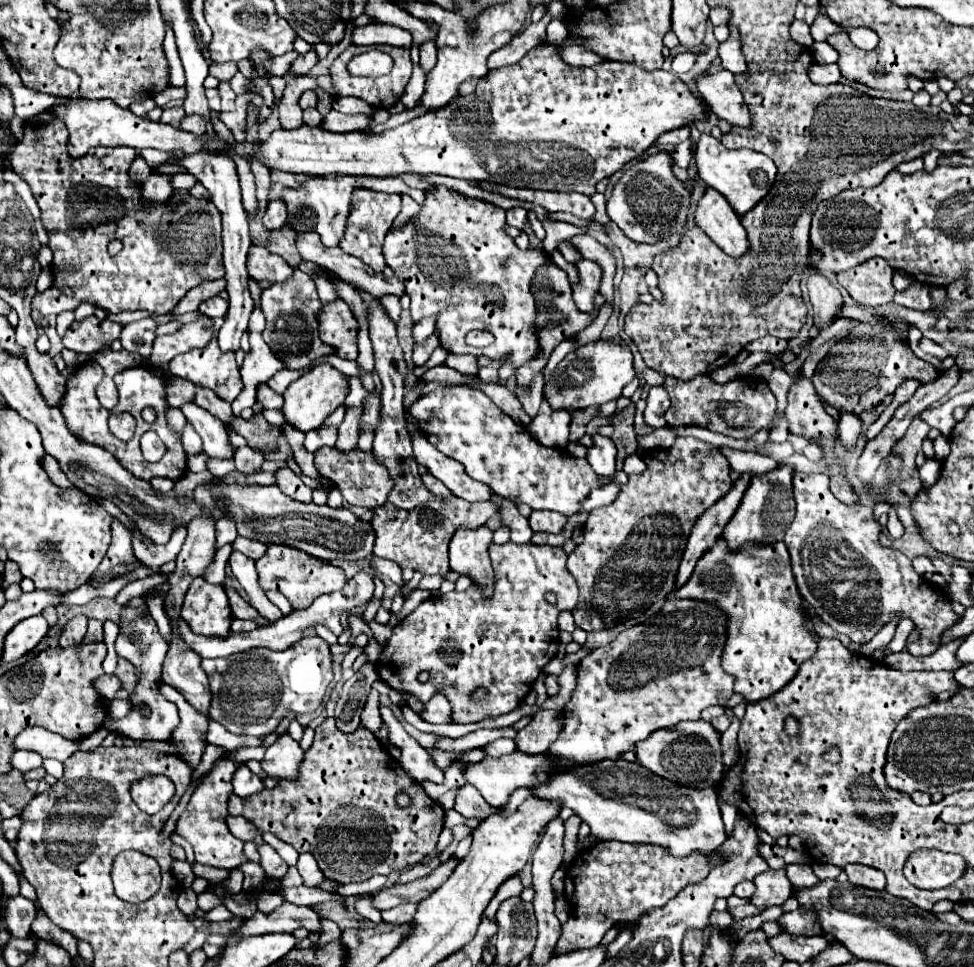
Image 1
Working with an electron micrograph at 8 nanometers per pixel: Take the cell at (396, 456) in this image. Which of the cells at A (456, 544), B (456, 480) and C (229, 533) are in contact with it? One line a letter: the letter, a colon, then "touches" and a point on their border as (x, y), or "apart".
A: apart
B: touches (412, 445)
C: apart

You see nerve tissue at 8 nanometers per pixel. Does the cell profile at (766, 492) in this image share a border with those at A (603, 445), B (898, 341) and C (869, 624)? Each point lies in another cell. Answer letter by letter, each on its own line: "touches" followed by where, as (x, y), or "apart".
A: apart
B: apart
C: touches (794, 506)

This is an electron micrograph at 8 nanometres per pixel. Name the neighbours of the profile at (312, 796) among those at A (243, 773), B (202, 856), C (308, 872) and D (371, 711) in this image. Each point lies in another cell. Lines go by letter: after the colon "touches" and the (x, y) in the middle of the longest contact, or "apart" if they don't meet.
A: touches (249, 795)
B: touches (227, 804)
C: touches (315, 862)
D: touches (375, 738)

